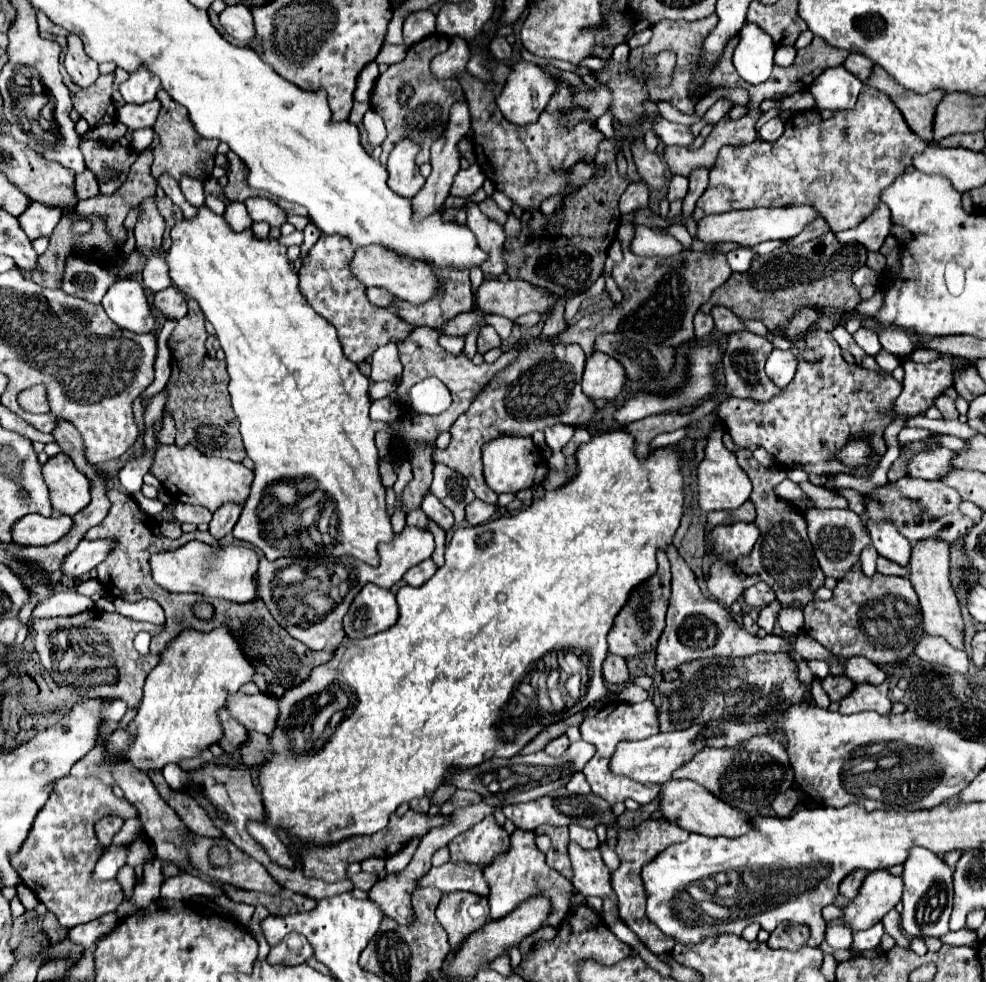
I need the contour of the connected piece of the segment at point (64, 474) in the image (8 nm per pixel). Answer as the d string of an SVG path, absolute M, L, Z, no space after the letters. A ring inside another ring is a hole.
M64 452L42 466L42 476L50 492L54 512L74 516L90 502L90 480Z

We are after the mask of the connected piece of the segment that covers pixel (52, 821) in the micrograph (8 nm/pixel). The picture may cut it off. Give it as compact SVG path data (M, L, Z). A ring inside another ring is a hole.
M70 774L59 778L53 782L48 802L36 814L28 840L24 840L20 852L12 856L12 866L22 882L36 892L38 900L50 912L56 914L60 926L78 926L102 914L114 912L124 898L116 880L108 880L104 884L90 880L90 872L102 850L102 846L92 846L92 842L96 844L94 822L108 814L136 818L136 808L128 800L116 798L112 788L98 780L79 779Z

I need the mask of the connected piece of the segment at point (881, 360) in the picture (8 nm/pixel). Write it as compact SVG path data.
M880 350L878 354L876 354L876 362L880 364L880 368L882 370L886 370L888 374L900 364L900 358L898 356L892 356L890 352L886 352L886 350Z

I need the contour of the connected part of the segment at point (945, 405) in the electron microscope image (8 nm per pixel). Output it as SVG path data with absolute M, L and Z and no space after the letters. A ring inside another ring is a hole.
M944 394L944 396L938 396L934 406L942 412L944 420L954 420L954 418L958 418L958 410L954 408L954 400L952 400L950 396L946 396L946 394Z

